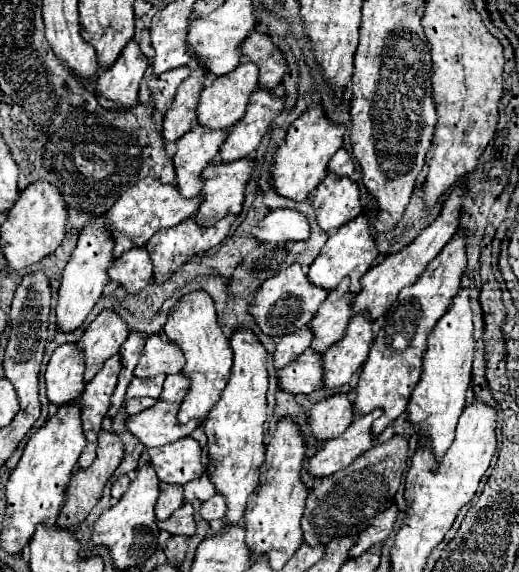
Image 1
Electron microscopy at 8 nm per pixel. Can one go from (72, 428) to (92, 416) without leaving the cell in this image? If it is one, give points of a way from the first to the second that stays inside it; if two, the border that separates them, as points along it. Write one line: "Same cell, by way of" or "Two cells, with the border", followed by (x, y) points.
Two cells, with the border (78, 467), (78, 461), (81, 452), (85, 449), (86, 446), (86, 438), (84, 437), (83, 423), (81, 418), (82, 395)

